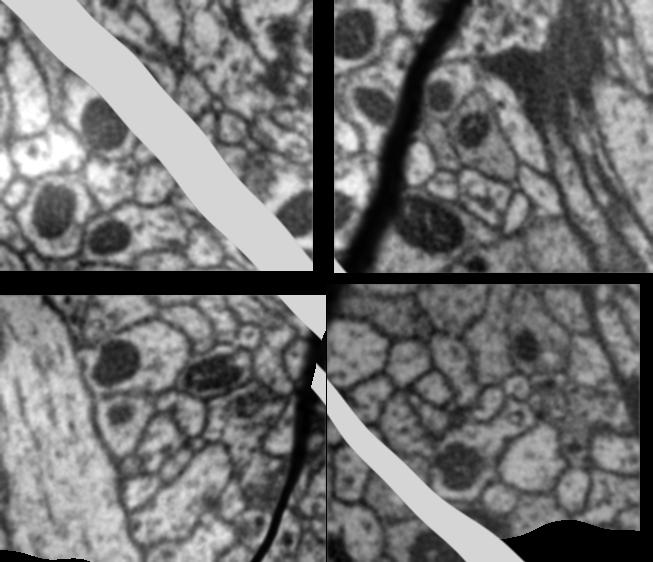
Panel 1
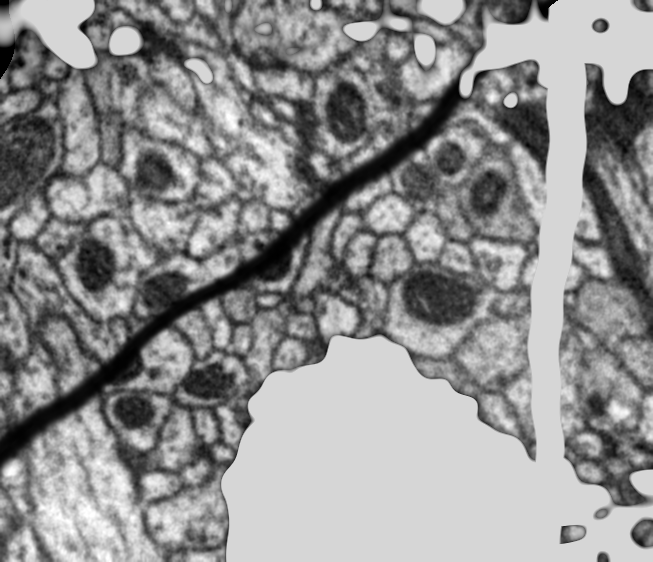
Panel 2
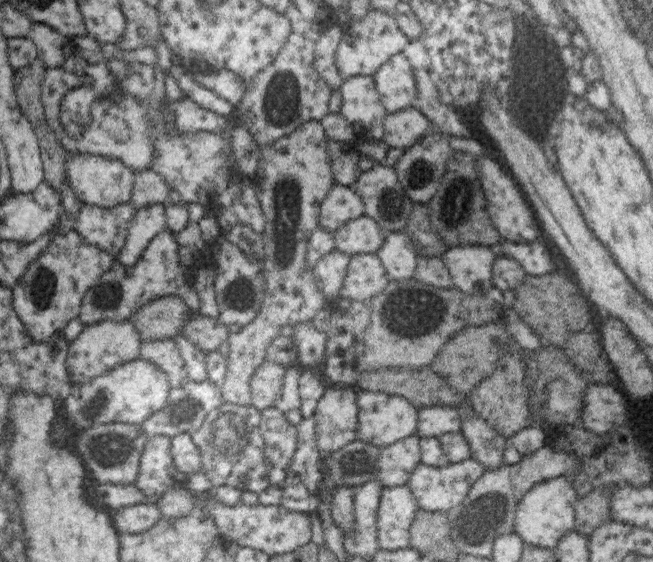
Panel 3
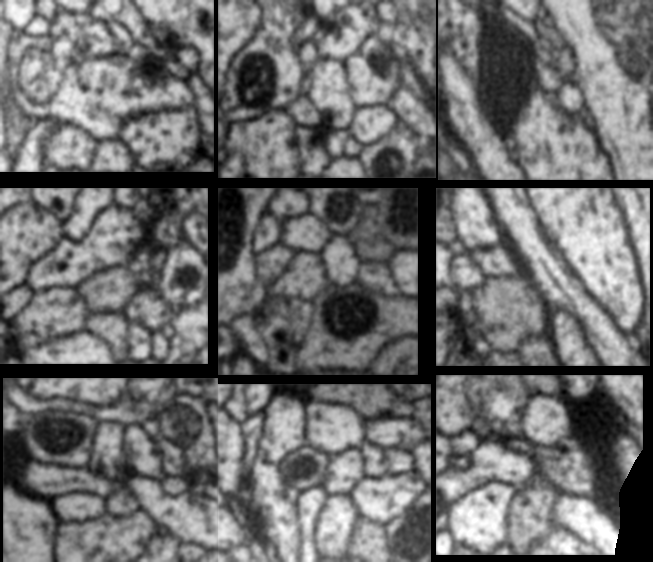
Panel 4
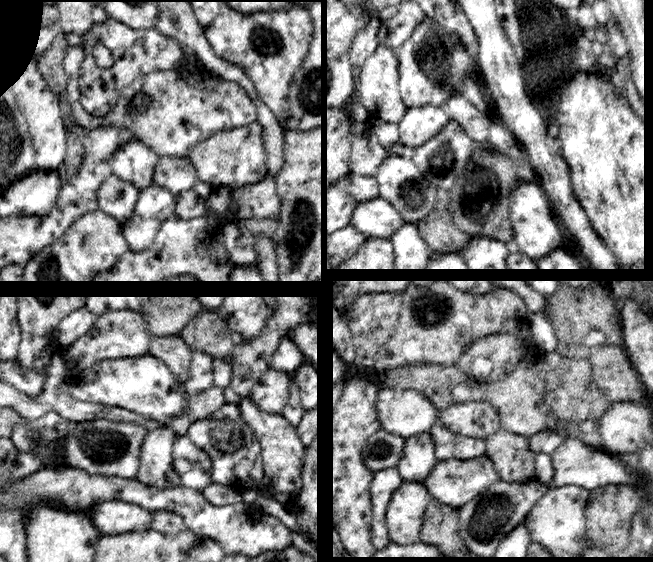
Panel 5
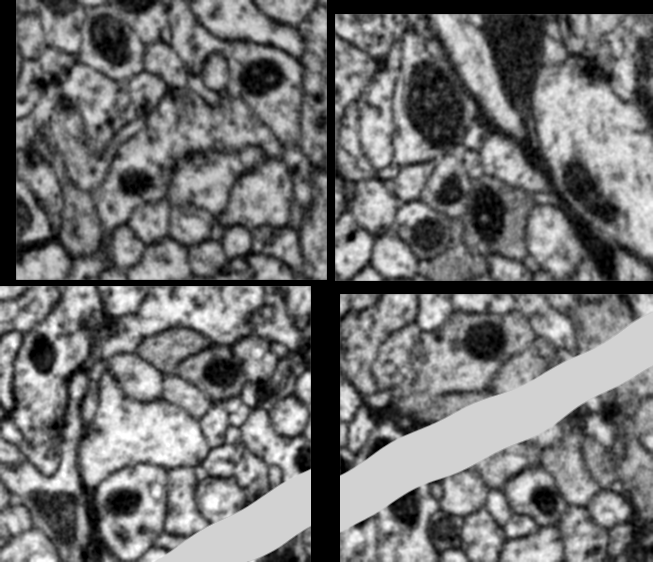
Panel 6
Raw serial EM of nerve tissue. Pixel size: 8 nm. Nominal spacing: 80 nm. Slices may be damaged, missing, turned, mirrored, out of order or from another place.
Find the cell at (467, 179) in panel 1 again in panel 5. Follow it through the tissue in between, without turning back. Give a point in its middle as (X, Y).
(487, 258)

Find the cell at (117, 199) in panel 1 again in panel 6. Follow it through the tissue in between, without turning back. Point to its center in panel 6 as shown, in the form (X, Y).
(126, 249)

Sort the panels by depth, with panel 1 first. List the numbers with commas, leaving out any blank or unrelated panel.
1, 2, 3, 4, 5, 6

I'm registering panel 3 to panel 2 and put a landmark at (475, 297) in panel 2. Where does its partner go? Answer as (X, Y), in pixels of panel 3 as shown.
(448, 306)

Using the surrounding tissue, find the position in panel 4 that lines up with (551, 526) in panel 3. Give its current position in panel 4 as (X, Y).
(484, 529)

